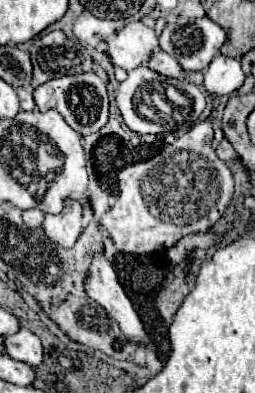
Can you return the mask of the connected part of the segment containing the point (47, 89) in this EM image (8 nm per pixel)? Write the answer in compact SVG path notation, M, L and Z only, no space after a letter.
M95 72L77 74L77 76L63 76L63 78L49 80L49 82L45 82L45 84L35 88L33 98L35 98L35 104L37 104L39 112L57 110L65 118L65 122L75 132L79 132L81 136L99 132L107 124L107 118L109 118L107 86Z

